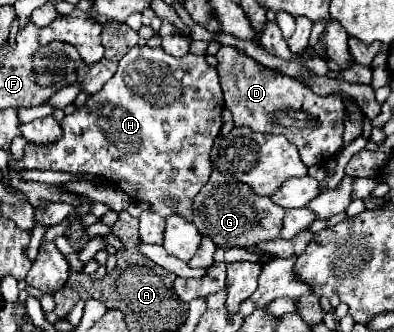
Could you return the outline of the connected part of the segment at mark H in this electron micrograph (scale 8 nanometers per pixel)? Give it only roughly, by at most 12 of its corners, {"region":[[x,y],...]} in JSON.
{"region":[[136,45],[26,143],[192,219],[222,127],[218,71]]}

